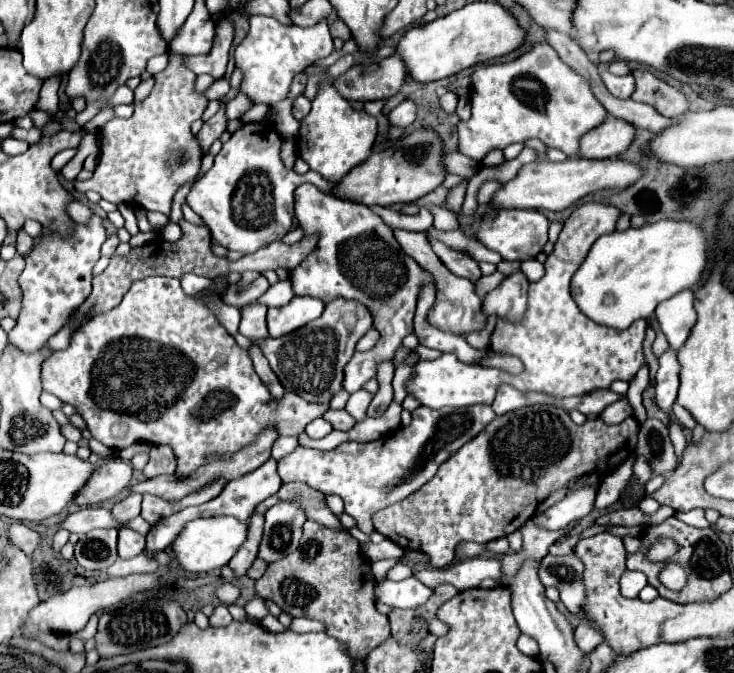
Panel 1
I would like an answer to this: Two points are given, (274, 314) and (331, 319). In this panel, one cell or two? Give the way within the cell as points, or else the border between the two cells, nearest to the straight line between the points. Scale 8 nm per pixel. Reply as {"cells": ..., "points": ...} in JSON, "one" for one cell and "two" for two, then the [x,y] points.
{"cells":"two","points":[[269,335],[272,338],[280,338],[280,336],[295,332],[298,328],[316,321],[324,313],[326,303]]}

